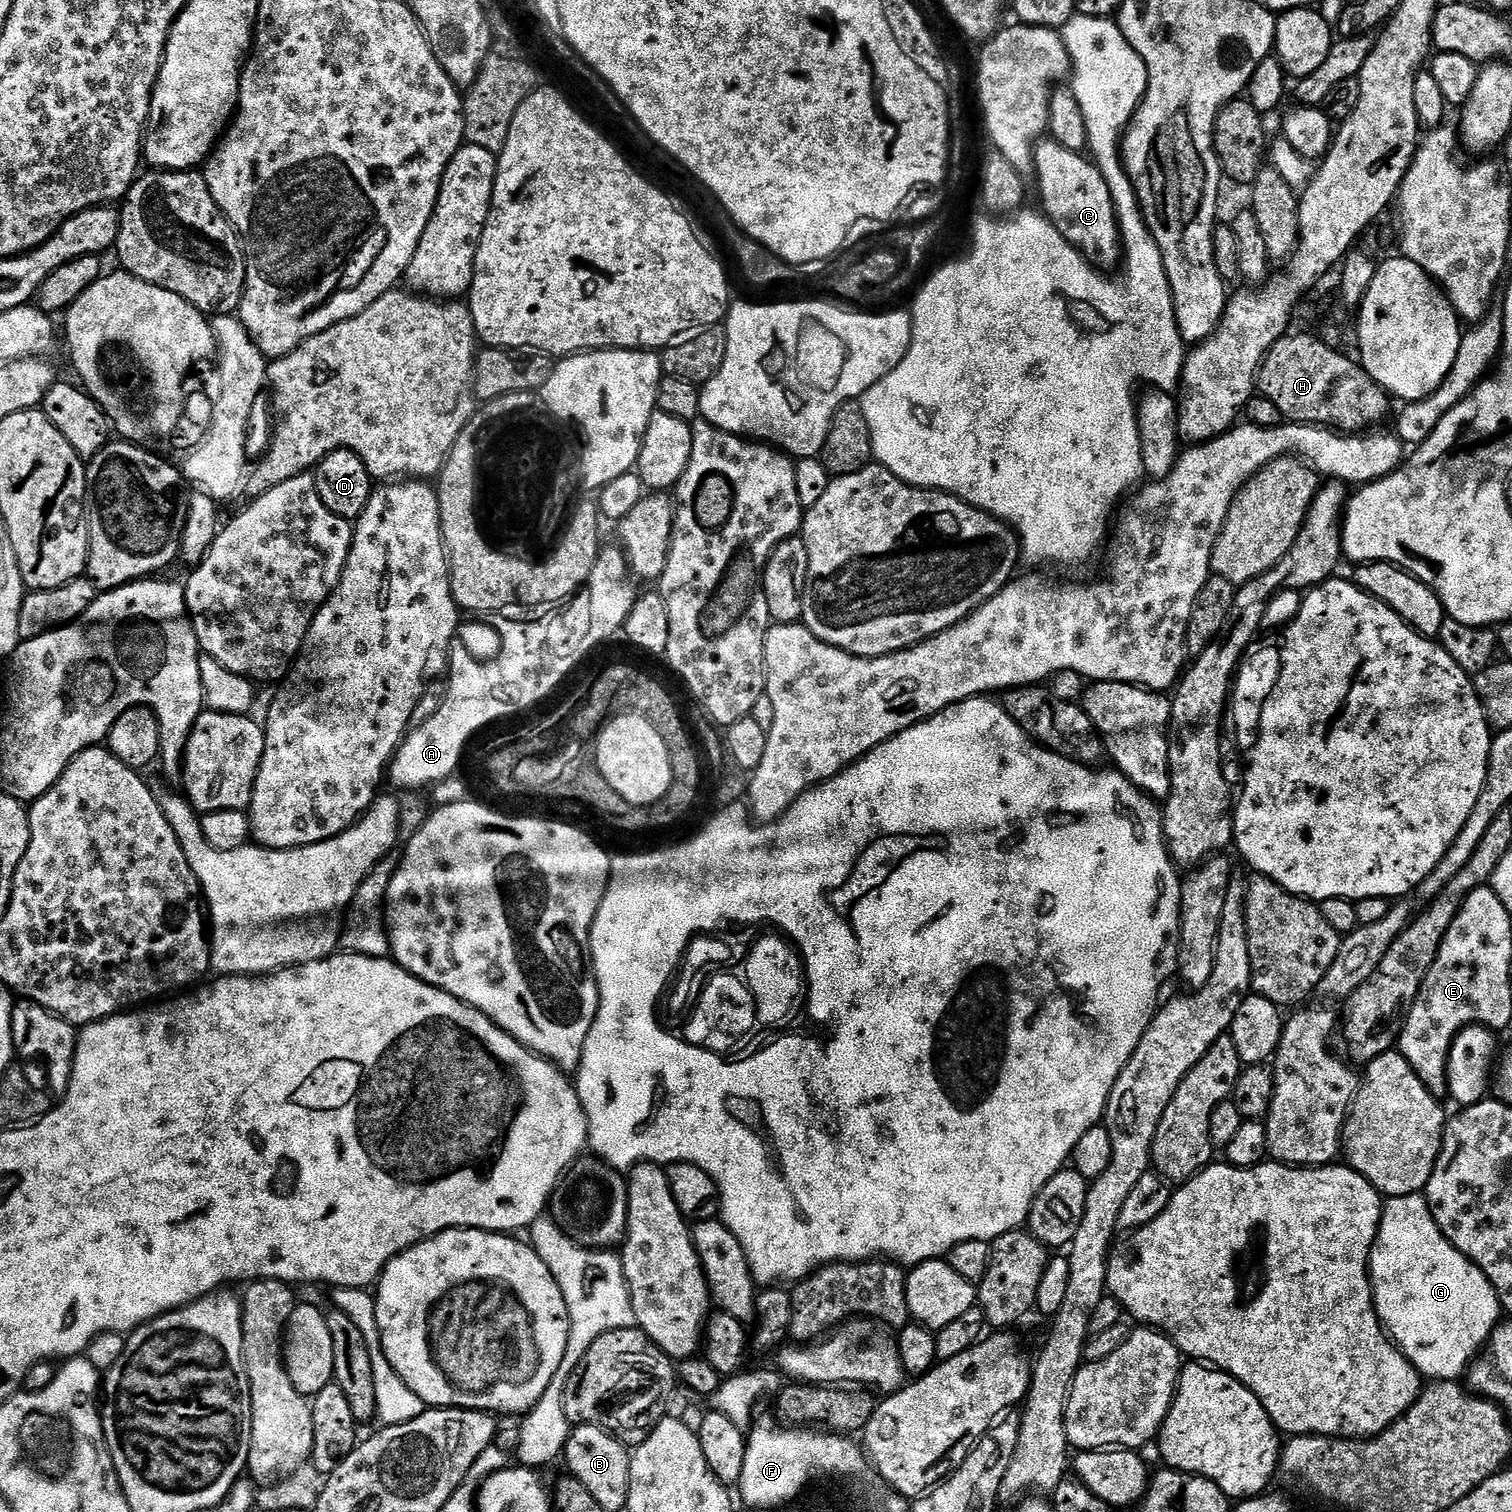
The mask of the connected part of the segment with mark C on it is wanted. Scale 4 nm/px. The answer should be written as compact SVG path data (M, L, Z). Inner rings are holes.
M1051 138L1041 139L1034 153L1034 177L1040 183L1040 200L1044 203L1043 215L1051 220L1056 229L1065 238L1084 253L1091 264L1101 270L1112 270L1121 263L1122 241L1120 239L1120 222L1116 219L1116 207L1110 194L1110 186L1106 178L1087 155L1066 150L1057 140Z

